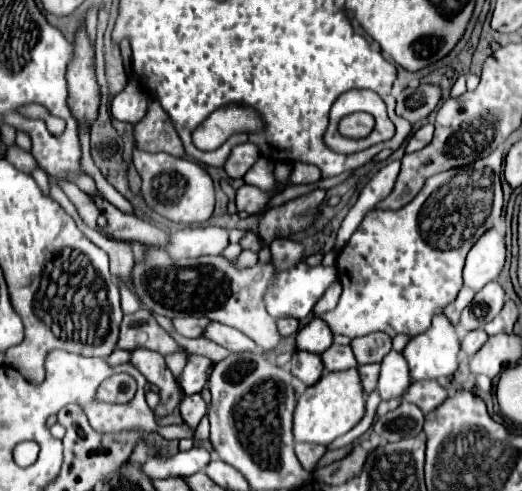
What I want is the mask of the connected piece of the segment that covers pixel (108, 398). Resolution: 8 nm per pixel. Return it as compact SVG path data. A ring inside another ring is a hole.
M125 373L114 374L100 384L96 400L108 404L125 404L132 399L136 390L137 385L132 377Z

